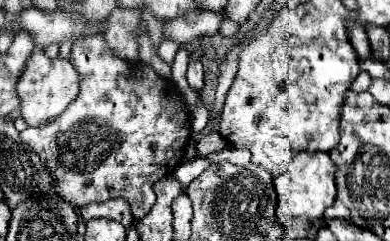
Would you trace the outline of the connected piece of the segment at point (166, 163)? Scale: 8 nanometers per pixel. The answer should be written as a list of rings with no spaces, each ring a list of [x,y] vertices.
[[[101,34],[77,38],[69,60],[81,74],[79,96],[49,126],[23,130],[21,140],[41,156],[45,166],[49,166],[57,182],[57,192],[65,200],[75,206],[85,206],[91,202],[125,198],[131,204],[133,216],[139,220],[155,202],[153,184],[157,178],[171,174],[185,158],[187,144],[191,140],[191,118],[187,104],[177,88],[163,80],[147,62],[127,62],[117,58]]]

